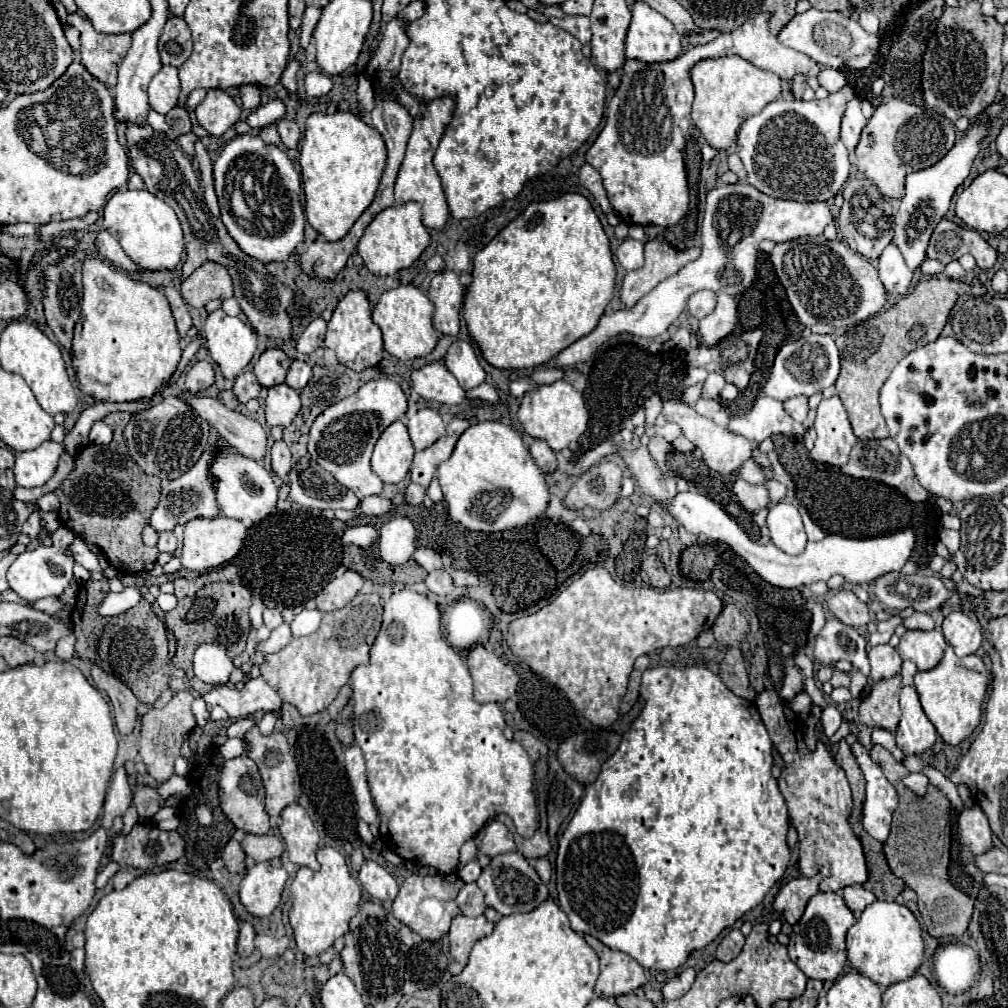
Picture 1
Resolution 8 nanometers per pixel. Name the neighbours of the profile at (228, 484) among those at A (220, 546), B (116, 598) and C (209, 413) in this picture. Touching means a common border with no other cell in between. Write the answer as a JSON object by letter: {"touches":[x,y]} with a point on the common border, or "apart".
{"A":{"touches":[235,519]},"B":"apart","C":{"touches":[238,450]}}

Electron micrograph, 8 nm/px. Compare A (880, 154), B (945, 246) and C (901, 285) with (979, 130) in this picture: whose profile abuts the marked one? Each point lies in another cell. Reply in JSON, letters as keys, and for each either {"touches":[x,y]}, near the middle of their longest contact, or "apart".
{"A":{"touches":[927,167]},"B":{"touches":[931,235]},"C":{"touches":[902,257]}}

